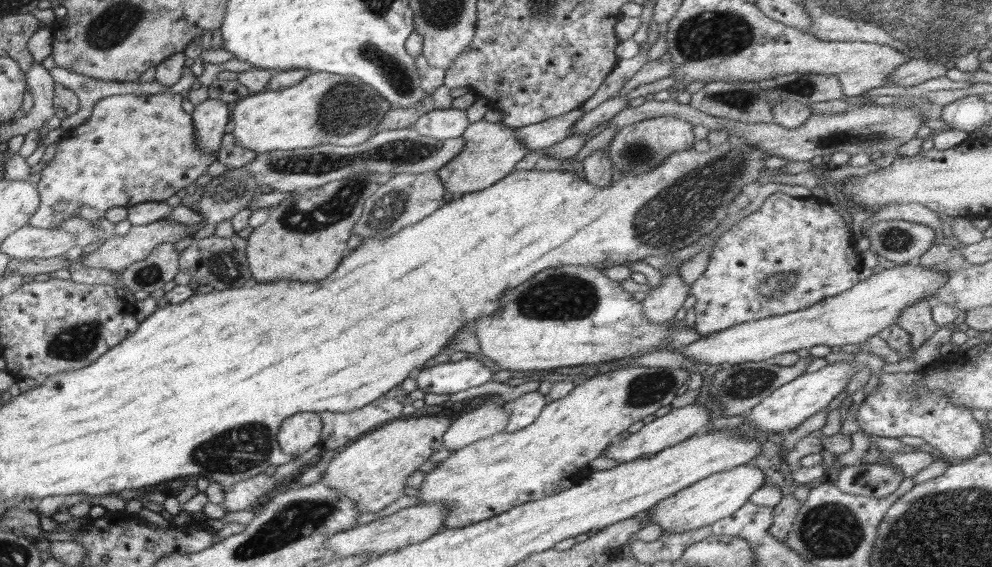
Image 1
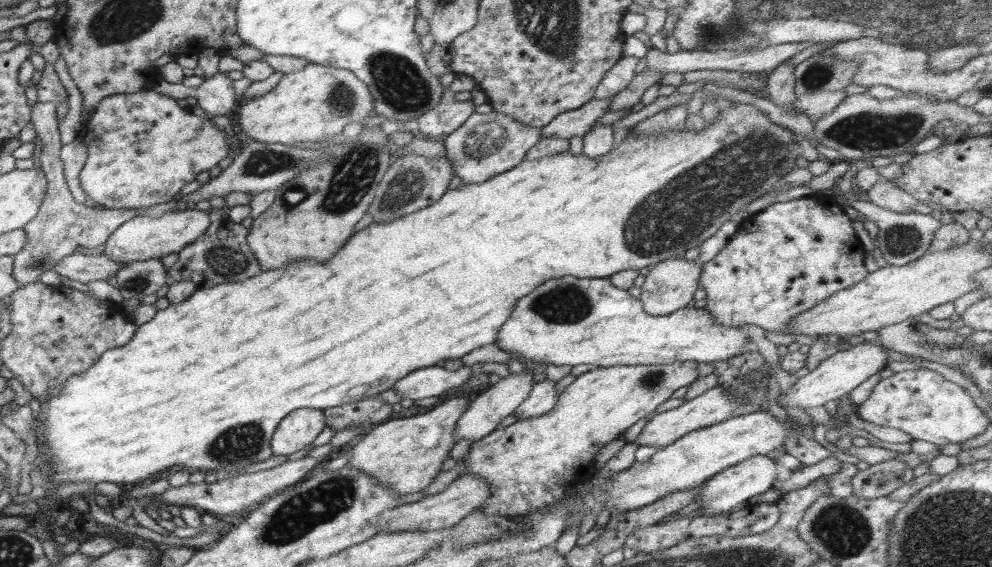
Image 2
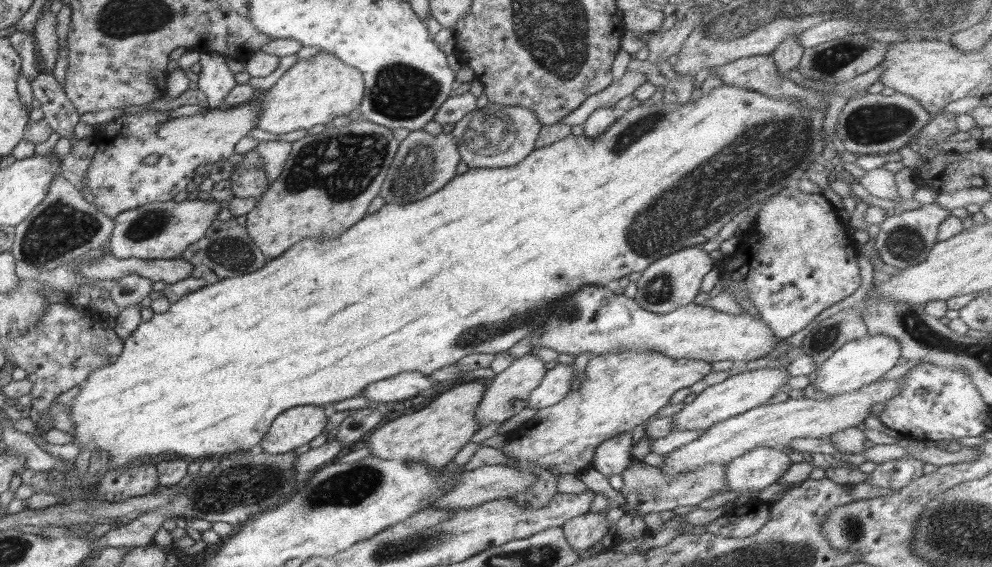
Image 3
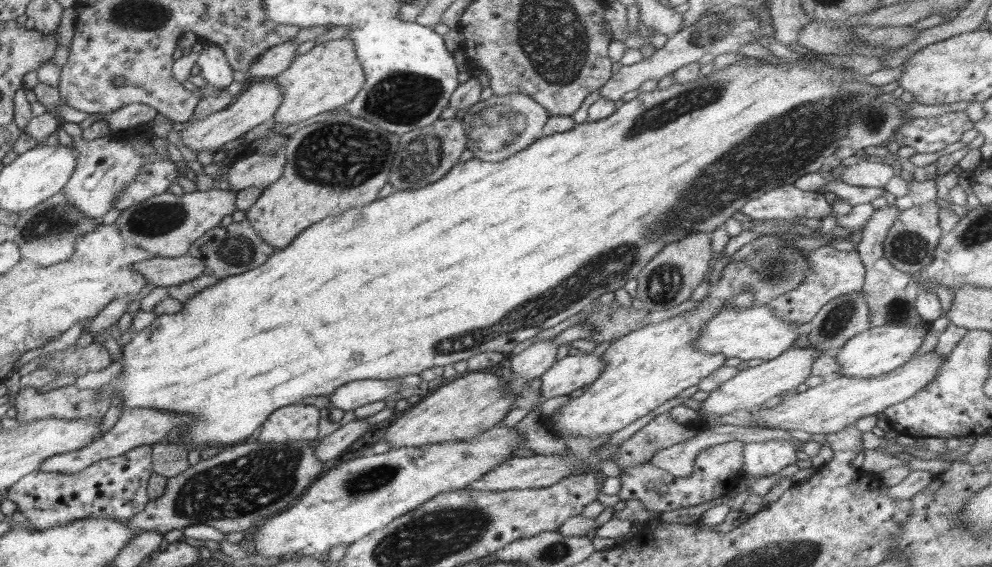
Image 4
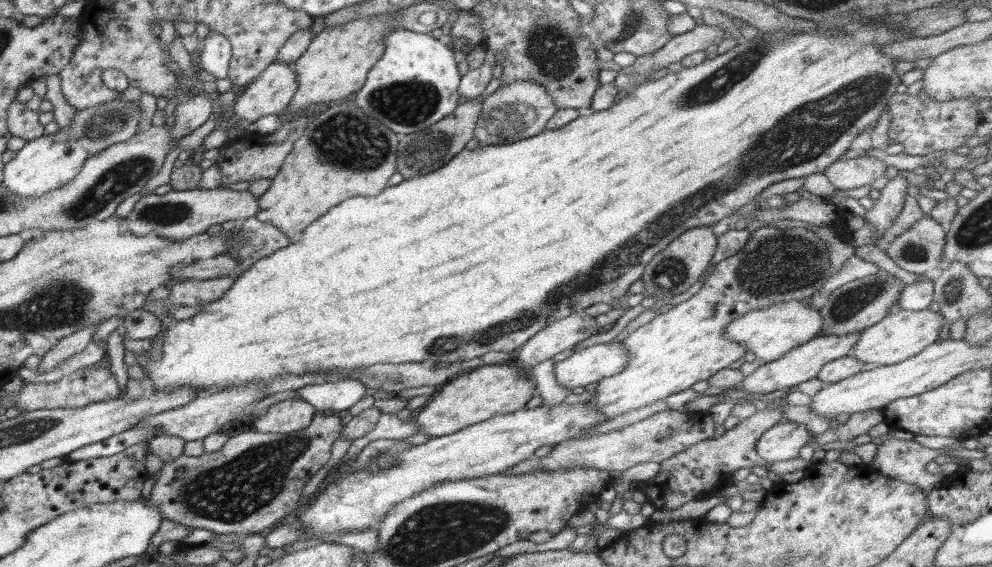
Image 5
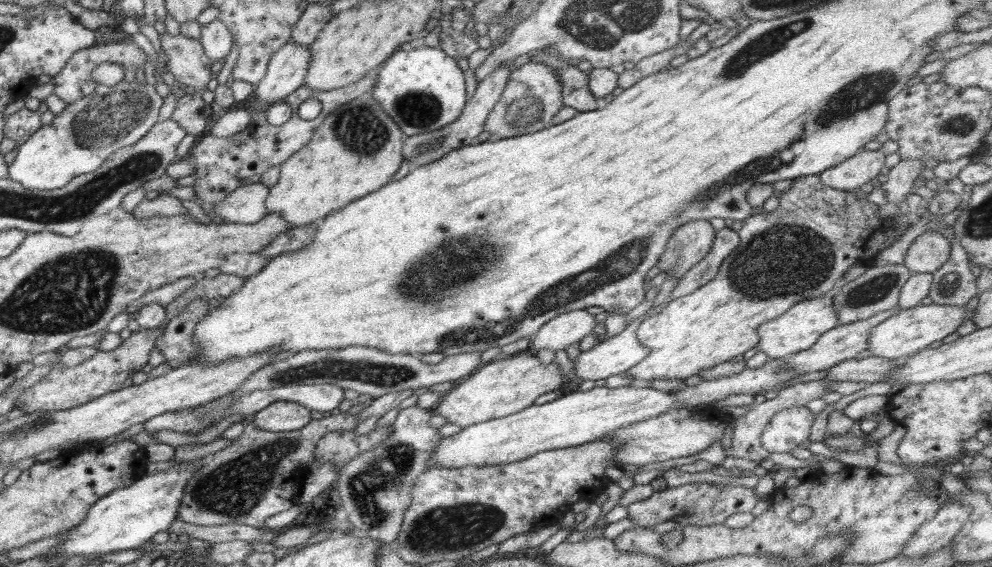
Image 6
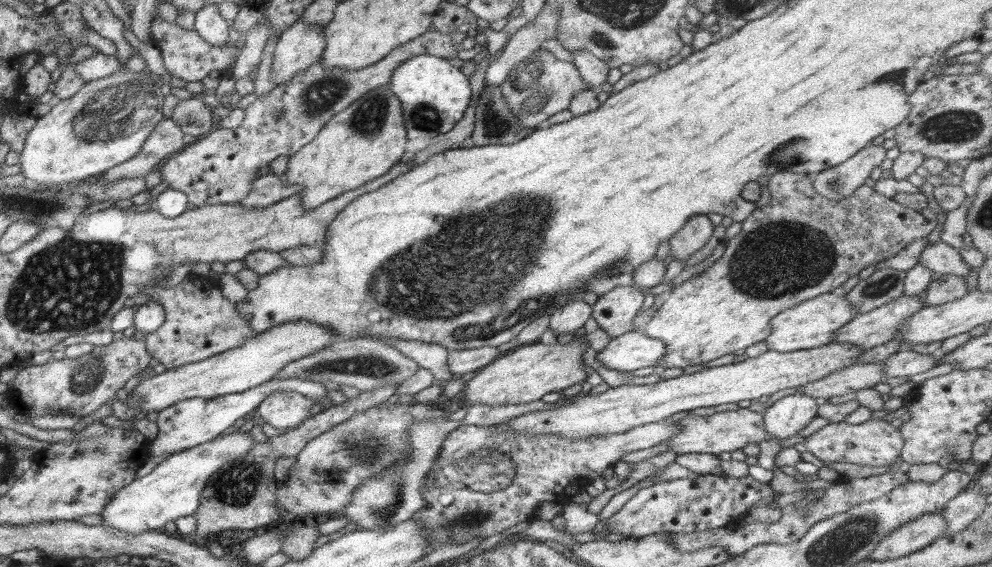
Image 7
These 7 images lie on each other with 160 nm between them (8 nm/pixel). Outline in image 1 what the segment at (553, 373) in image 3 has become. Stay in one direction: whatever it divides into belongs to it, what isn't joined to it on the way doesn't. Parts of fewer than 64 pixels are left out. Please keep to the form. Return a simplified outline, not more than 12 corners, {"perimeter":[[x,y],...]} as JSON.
{"perimeter":[[539,391],[504,402],[509,421],[503,431],[527,428],[547,402]]}

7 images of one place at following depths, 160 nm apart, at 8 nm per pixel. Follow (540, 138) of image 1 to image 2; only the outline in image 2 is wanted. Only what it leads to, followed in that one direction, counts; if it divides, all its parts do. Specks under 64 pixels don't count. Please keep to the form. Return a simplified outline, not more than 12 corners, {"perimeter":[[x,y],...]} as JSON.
{"perimeter":[[613,97],[592,99],[540,128],[541,138],[583,137]]}

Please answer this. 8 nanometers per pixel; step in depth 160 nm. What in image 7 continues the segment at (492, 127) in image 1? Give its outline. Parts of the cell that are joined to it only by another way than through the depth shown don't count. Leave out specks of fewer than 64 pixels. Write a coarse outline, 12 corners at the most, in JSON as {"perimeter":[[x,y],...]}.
{"perimeter":[[540,47],[499,87],[532,132],[590,86]]}

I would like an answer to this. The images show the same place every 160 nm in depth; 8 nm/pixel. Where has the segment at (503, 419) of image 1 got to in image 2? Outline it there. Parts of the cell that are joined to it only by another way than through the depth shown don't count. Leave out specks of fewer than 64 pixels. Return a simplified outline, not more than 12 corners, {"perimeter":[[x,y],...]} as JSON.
{"perimeter":[[510,373],[462,413],[457,438],[474,442],[515,414],[534,383]]}

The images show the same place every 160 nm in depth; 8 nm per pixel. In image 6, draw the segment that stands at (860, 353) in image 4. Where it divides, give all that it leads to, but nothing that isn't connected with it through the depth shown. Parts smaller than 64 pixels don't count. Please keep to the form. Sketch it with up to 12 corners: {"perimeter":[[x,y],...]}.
{"perimeter":[[901,309],[871,330],[866,354],[900,361],[937,345],[974,311]]}

